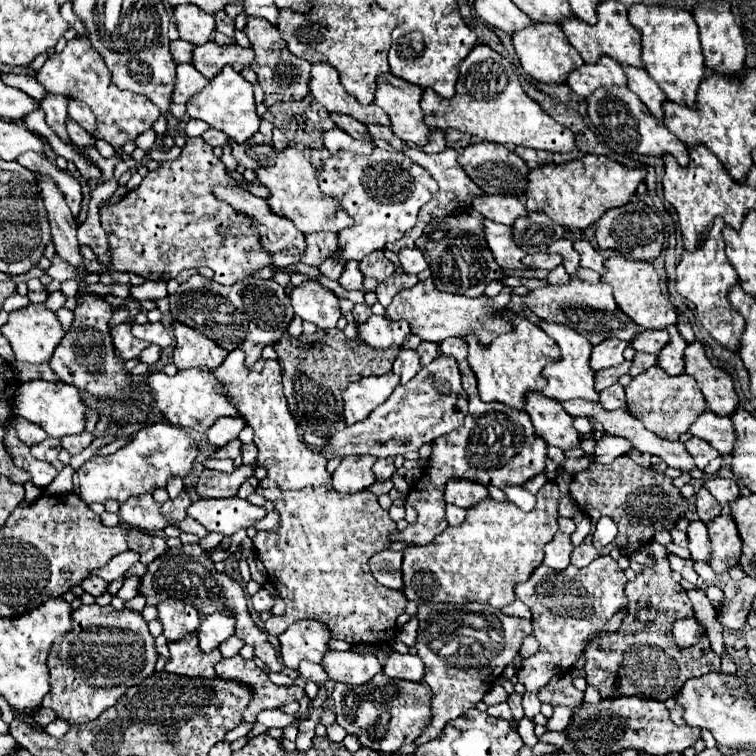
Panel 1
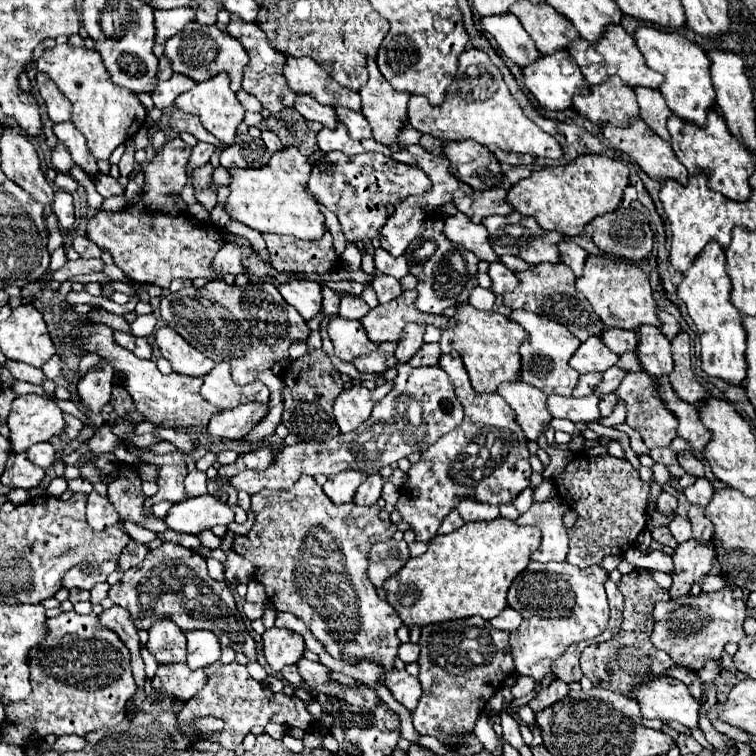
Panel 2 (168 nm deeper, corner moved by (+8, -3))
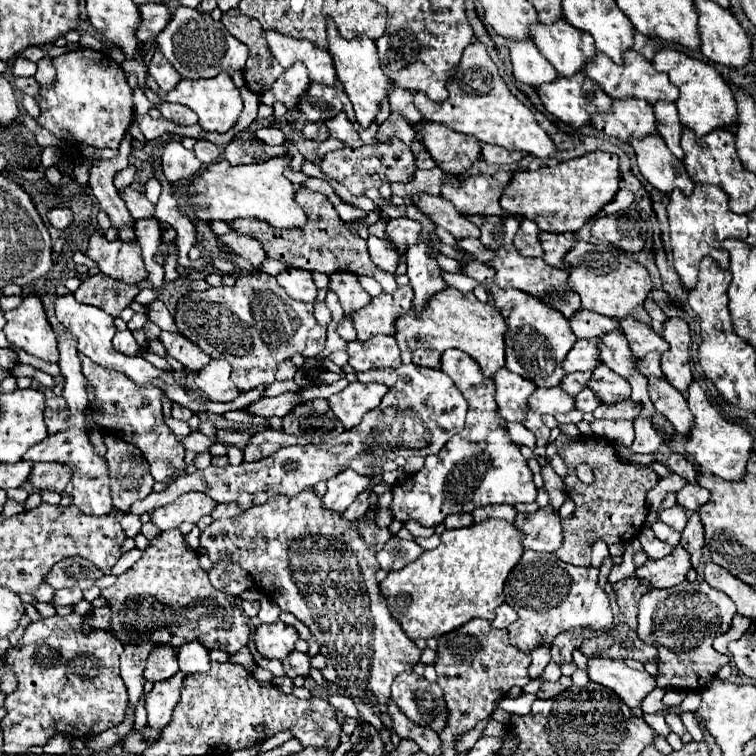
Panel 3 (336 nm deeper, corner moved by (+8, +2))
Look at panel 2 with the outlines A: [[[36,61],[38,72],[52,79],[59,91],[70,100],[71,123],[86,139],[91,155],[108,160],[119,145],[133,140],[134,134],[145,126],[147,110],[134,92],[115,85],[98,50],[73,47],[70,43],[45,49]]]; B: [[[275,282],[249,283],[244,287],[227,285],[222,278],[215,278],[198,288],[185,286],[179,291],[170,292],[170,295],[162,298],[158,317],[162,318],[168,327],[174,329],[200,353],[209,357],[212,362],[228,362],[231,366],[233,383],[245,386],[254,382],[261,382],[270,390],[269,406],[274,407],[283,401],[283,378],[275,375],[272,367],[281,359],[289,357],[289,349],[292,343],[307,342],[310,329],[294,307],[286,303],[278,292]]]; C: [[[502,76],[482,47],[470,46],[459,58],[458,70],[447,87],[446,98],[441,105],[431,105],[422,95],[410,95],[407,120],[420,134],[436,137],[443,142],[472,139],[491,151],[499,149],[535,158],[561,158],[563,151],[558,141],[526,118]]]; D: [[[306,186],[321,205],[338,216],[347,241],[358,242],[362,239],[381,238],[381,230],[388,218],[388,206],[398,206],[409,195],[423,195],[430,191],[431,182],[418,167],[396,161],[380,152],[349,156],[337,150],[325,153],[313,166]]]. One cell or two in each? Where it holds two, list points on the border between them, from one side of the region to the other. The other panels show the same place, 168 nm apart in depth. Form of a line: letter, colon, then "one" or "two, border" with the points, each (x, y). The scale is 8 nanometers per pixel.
A: one
B: one
C: one
D: one

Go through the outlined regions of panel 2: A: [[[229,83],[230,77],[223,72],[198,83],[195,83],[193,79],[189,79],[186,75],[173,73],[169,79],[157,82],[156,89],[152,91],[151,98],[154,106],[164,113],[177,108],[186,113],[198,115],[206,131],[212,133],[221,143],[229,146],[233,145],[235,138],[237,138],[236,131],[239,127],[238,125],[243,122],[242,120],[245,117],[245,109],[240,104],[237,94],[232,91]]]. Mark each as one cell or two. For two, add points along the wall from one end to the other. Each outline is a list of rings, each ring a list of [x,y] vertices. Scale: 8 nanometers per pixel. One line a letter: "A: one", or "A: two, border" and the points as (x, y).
A: two, border (195, 84), (182, 92), (174, 100), (175, 107)

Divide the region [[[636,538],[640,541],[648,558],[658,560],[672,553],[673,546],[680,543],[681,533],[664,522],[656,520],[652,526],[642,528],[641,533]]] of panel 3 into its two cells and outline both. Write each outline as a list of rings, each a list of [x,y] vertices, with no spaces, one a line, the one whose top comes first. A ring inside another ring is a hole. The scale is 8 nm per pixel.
[[[656,520],[652,526],[650,526],[654,534],[656,534],[659,540],[663,540],[670,546],[677,546],[680,543],[681,533],[674,530],[674,528],[664,524],[660,520]]]
[[[648,526],[641,529],[641,533],[636,536],[637,540],[640,541],[642,549],[646,552],[649,559],[658,560],[659,558],[664,558],[664,556],[672,553],[673,546],[659,540]]]

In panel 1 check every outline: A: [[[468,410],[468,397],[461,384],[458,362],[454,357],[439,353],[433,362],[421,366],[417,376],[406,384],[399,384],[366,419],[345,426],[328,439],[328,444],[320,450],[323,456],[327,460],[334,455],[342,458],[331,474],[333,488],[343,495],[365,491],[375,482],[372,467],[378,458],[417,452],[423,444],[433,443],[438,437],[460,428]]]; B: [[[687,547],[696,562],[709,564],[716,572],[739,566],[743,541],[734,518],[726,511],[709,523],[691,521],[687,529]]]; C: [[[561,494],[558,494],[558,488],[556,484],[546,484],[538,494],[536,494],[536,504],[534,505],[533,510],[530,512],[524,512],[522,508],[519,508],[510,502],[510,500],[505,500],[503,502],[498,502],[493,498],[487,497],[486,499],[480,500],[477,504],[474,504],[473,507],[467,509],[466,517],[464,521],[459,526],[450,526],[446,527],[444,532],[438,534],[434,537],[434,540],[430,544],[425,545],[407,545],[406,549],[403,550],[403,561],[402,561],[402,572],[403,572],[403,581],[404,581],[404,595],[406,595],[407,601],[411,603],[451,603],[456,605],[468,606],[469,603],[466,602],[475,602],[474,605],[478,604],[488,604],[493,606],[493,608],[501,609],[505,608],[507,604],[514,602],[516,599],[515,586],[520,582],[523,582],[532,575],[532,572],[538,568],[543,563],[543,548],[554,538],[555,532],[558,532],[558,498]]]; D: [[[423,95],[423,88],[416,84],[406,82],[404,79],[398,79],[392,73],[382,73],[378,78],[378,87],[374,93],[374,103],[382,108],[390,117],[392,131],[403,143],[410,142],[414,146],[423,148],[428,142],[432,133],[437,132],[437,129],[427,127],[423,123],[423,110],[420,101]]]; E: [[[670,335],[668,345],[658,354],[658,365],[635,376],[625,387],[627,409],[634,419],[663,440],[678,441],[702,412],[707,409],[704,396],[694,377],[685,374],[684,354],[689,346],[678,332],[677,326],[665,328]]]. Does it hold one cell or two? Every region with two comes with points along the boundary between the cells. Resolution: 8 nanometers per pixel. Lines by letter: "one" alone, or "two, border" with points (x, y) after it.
A: two, border (342, 458), (349, 454), (371, 454), (376, 459)
B: two, border (706, 523), (710, 541), (709, 564)
C: one
D: one
E: two, border (656, 365), (669, 375), (684, 373)

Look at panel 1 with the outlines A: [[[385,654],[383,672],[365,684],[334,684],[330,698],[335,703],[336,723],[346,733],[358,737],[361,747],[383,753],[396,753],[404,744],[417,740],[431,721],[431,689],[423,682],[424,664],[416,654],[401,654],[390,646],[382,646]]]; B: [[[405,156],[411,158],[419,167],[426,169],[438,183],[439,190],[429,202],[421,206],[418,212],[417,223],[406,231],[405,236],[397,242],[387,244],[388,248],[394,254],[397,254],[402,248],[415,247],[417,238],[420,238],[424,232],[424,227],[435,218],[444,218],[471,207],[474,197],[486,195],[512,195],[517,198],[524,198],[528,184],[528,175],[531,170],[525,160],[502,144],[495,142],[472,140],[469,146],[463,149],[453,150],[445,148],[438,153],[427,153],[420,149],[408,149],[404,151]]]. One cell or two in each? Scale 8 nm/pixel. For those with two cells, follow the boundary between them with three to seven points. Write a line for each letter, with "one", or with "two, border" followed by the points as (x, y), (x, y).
A: two, border (382, 673), (391, 678), (422, 681)
B: two, border (458, 150), (456, 155), (457, 161), (469, 178), (483, 192)

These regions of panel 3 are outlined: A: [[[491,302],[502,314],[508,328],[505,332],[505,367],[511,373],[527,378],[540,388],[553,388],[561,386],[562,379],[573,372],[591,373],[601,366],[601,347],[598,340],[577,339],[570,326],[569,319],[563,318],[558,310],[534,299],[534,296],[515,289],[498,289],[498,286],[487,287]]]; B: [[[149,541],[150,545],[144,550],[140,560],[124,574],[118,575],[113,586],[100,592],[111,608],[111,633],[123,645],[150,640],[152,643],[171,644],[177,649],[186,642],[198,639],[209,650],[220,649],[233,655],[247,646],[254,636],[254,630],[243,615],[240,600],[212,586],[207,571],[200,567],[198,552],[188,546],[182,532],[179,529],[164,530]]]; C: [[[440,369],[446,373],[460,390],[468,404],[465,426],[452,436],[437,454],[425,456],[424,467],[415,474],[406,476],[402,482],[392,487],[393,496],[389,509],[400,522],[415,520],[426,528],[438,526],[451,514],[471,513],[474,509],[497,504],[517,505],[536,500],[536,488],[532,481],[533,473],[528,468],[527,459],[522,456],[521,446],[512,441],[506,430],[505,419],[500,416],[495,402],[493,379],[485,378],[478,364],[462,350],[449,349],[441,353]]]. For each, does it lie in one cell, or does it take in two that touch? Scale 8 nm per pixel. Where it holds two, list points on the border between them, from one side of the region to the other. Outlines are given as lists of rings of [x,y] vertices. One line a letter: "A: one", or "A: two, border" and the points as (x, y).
A: two, border (577, 339), (561, 362), (561, 367), (565, 374)
B: one
C: one

